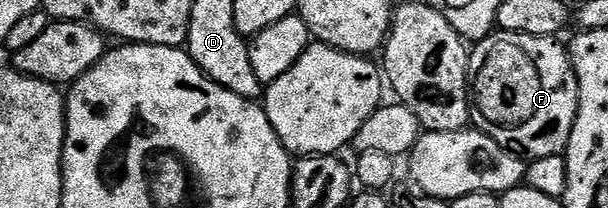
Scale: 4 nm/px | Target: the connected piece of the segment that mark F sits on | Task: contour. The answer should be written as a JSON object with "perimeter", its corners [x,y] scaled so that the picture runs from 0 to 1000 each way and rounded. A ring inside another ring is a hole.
{"perimeter":[[[814,144],[775,231],[770,274],[773,572],[781,625],[798,630],[840,745],[863,769],[928,745],[954,500],[954,433],[941,327],[941,269],[913,183]]]}

